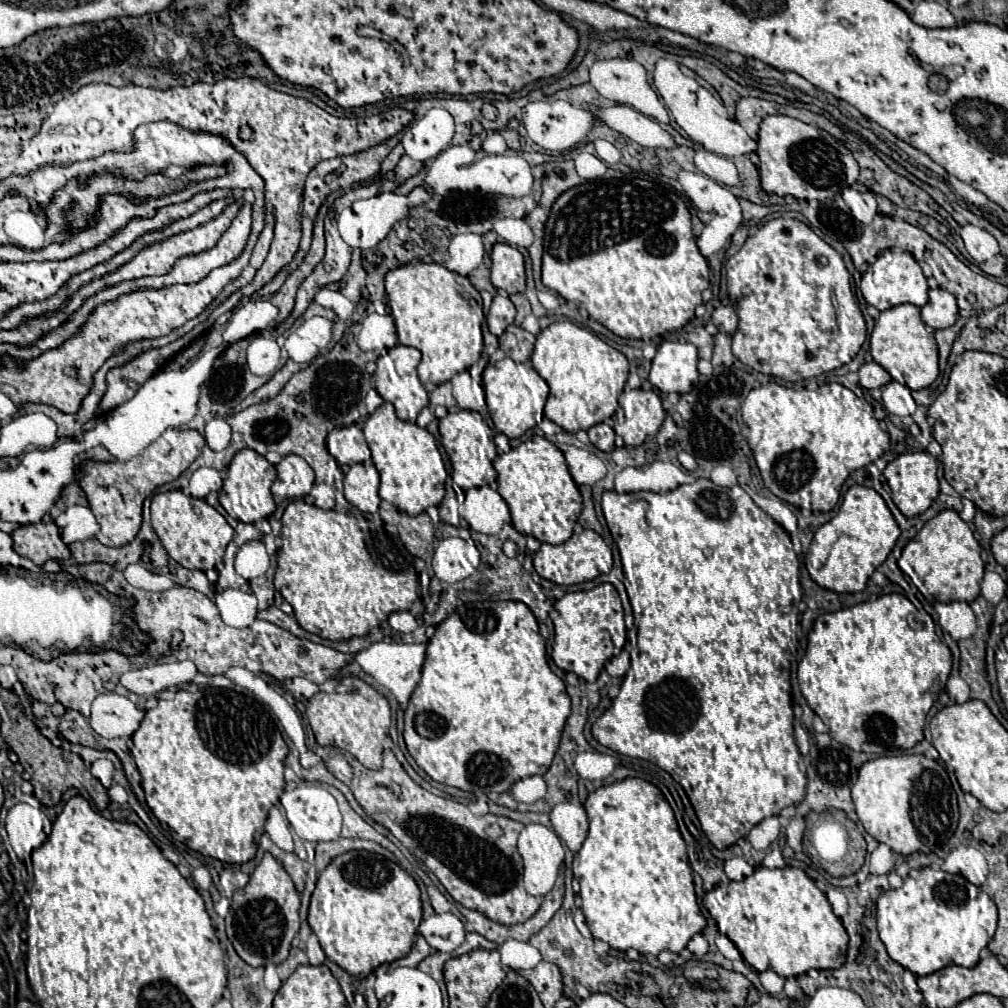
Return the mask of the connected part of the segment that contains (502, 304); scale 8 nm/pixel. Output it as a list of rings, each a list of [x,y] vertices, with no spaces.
[[[496,295],[492,301],[492,307],[486,315],[486,323],[488,323],[490,333],[500,337],[506,331],[506,327],[514,321],[514,315],[516,315],[516,309],[514,309],[512,301],[508,297]]]

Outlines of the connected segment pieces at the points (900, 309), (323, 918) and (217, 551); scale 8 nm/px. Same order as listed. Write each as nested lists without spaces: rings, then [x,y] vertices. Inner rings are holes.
[[[904,303],[880,313],[870,337],[870,353],[893,380],[910,387],[912,391],[928,387],[938,377],[938,345],[932,333],[928,333],[916,305]]]
[[[348,851],[334,857],[318,875],[308,909],[308,925],[316,933],[326,957],[356,979],[366,979],[382,963],[406,957],[414,943],[420,919],[422,901],[416,881],[398,863],[370,851]]]
[[[182,491],[156,493],[150,511],[152,511],[152,527],[160,543],[176,563],[180,563],[186,569],[200,569],[200,571],[220,569],[220,565],[224,565],[226,545],[234,537],[234,529],[204,499],[184,495]]]

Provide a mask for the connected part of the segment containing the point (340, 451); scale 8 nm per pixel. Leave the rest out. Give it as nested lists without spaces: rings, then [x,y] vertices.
[[[356,425],[338,427],[328,433],[328,451],[340,465],[356,465],[370,459],[370,449],[366,445],[366,439],[362,435],[362,429]]]

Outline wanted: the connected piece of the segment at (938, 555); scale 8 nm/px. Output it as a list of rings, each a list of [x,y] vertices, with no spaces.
[[[946,509],[916,533],[916,537],[904,547],[897,564],[928,601],[972,603],[980,595],[980,581],[984,575],[984,561],[980,553],[982,547],[972,529],[958,517],[956,511]]]

